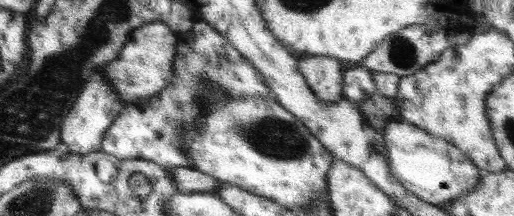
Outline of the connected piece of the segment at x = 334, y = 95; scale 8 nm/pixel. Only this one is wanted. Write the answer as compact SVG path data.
M309 56L298 60L298 69L317 98L327 103L343 98L344 70L338 58Z

